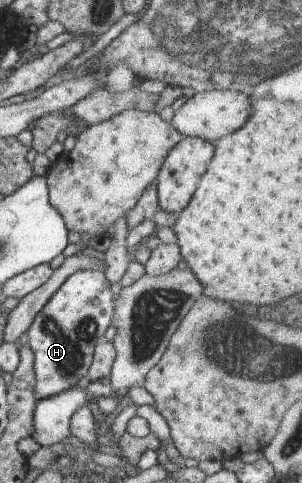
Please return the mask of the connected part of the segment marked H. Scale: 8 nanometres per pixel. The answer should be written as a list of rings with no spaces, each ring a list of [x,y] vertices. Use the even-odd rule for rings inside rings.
[[[78,269],[64,278],[64,282],[61,282],[46,304],[34,316],[24,334],[24,339],[32,351],[34,392],[38,404],[40,400],[48,399],[50,395],[76,385],[76,380],[86,374],[93,357],[93,348],[99,340],[104,338],[105,330],[111,324],[113,303],[110,285],[102,270]]]

